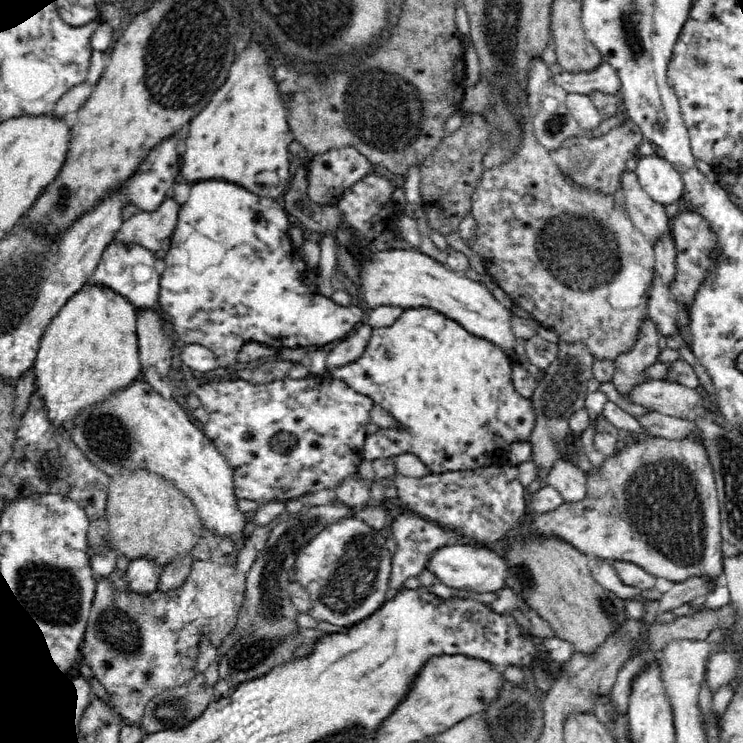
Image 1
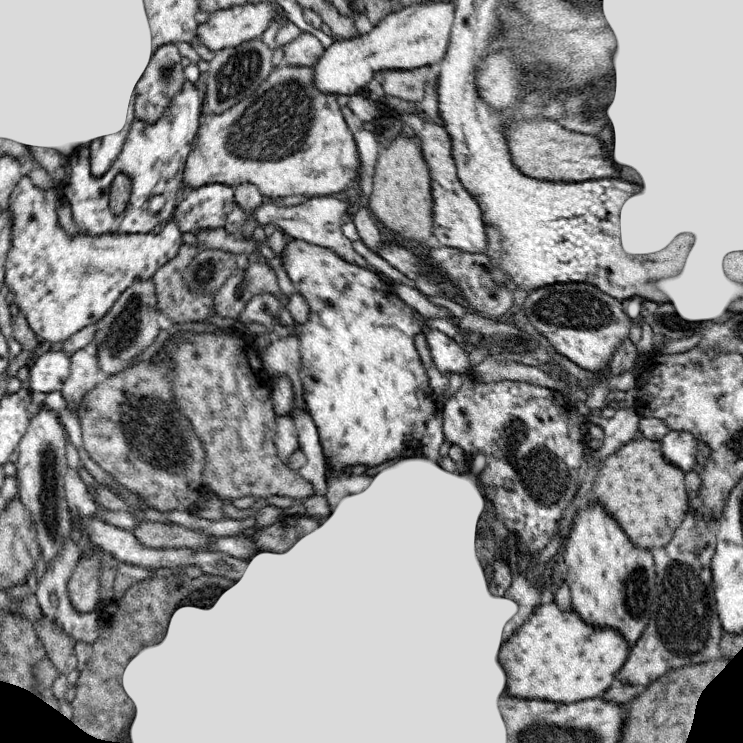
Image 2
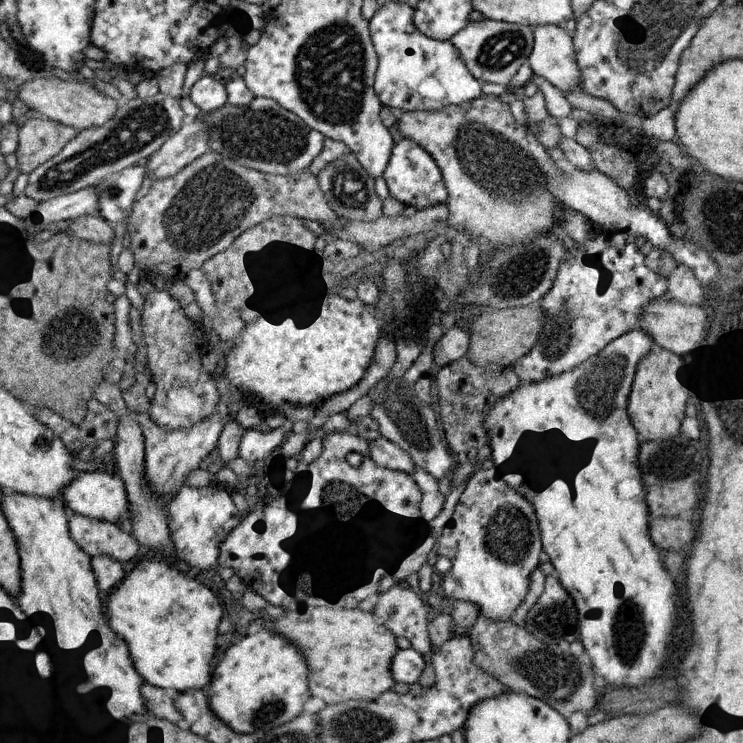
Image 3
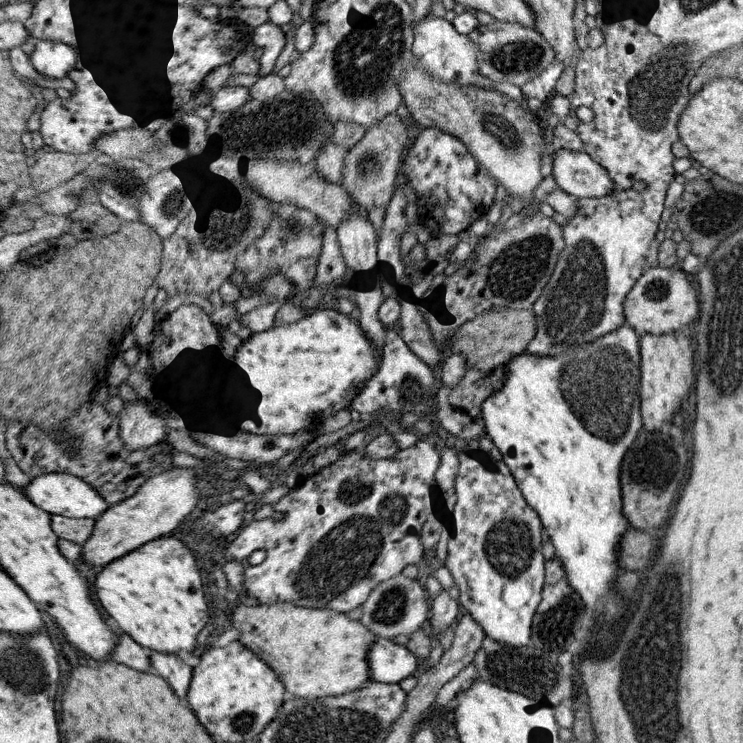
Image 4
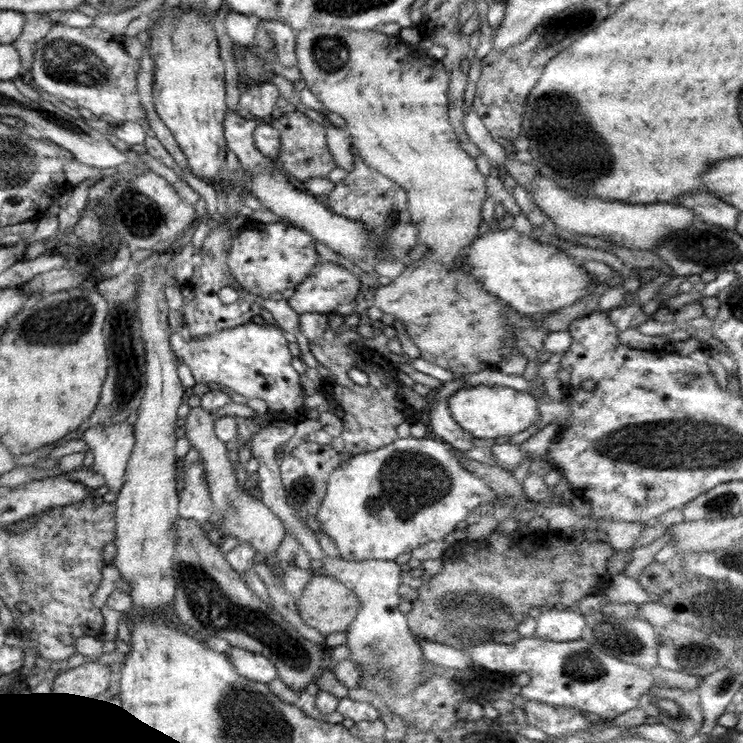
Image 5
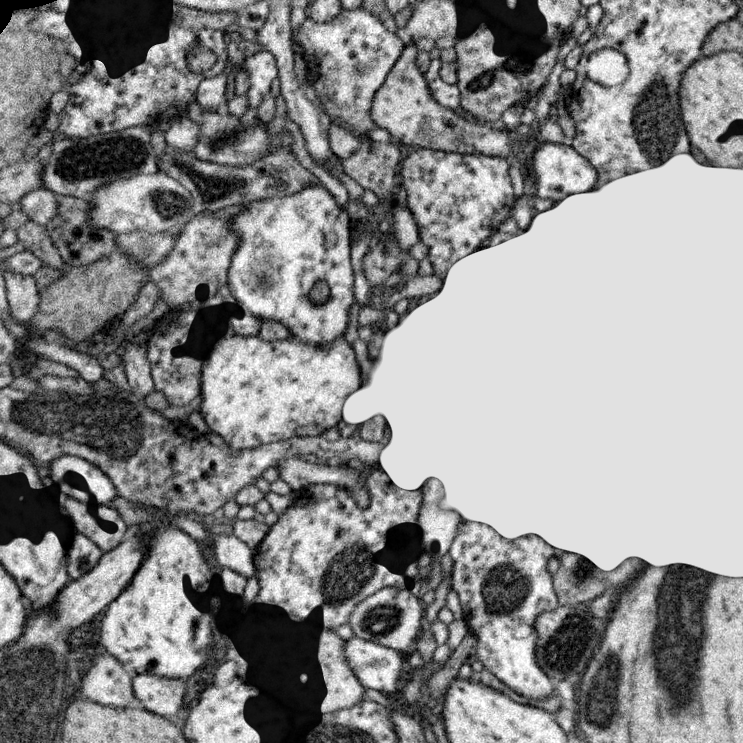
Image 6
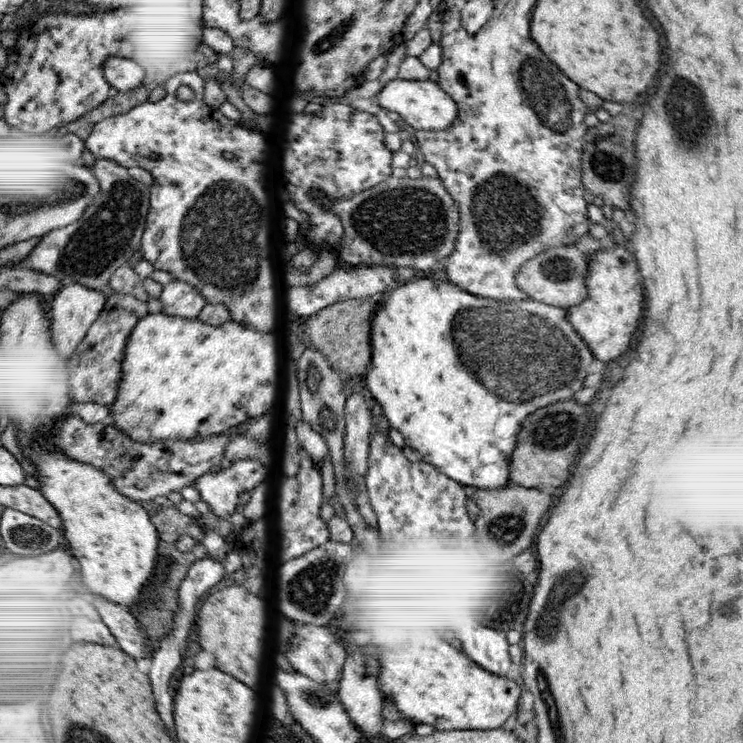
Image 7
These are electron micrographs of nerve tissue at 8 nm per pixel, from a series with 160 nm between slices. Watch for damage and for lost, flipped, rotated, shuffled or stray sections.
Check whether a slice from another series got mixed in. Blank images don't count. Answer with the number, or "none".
5

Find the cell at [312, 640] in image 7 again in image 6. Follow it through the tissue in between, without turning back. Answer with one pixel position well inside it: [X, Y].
[409, 733]

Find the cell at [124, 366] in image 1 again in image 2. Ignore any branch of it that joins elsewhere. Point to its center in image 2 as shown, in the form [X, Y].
[555, 656]

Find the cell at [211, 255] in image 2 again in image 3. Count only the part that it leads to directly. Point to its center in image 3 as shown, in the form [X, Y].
[350, 193]

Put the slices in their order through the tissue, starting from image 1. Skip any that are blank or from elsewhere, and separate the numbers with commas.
1, 2, 3, 4, 6, 7

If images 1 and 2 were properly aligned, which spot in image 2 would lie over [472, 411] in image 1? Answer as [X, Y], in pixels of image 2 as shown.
[359, 317]

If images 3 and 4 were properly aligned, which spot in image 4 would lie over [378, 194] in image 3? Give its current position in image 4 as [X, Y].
[401, 197]

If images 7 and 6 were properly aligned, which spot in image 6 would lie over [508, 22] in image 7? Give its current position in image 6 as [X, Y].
[634, 76]

